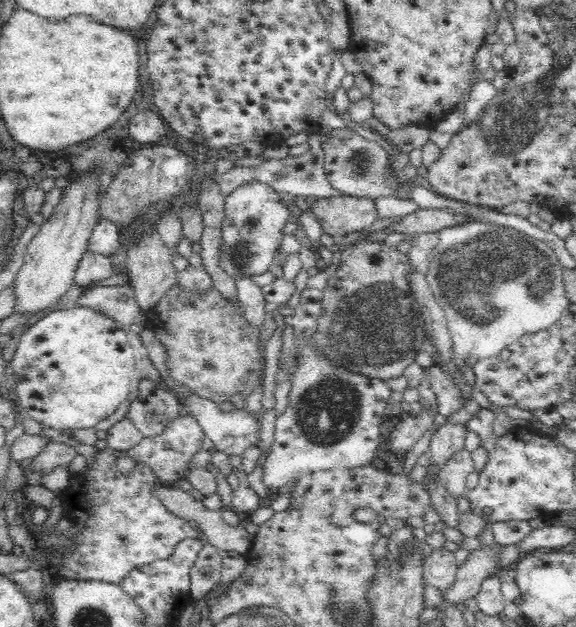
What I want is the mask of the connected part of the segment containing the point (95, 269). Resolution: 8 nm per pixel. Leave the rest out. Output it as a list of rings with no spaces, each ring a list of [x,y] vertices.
[[[87,248],[74,269],[74,284],[88,288],[92,282],[107,278],[114,261],[116,260],[111,256],[106,257]]]

